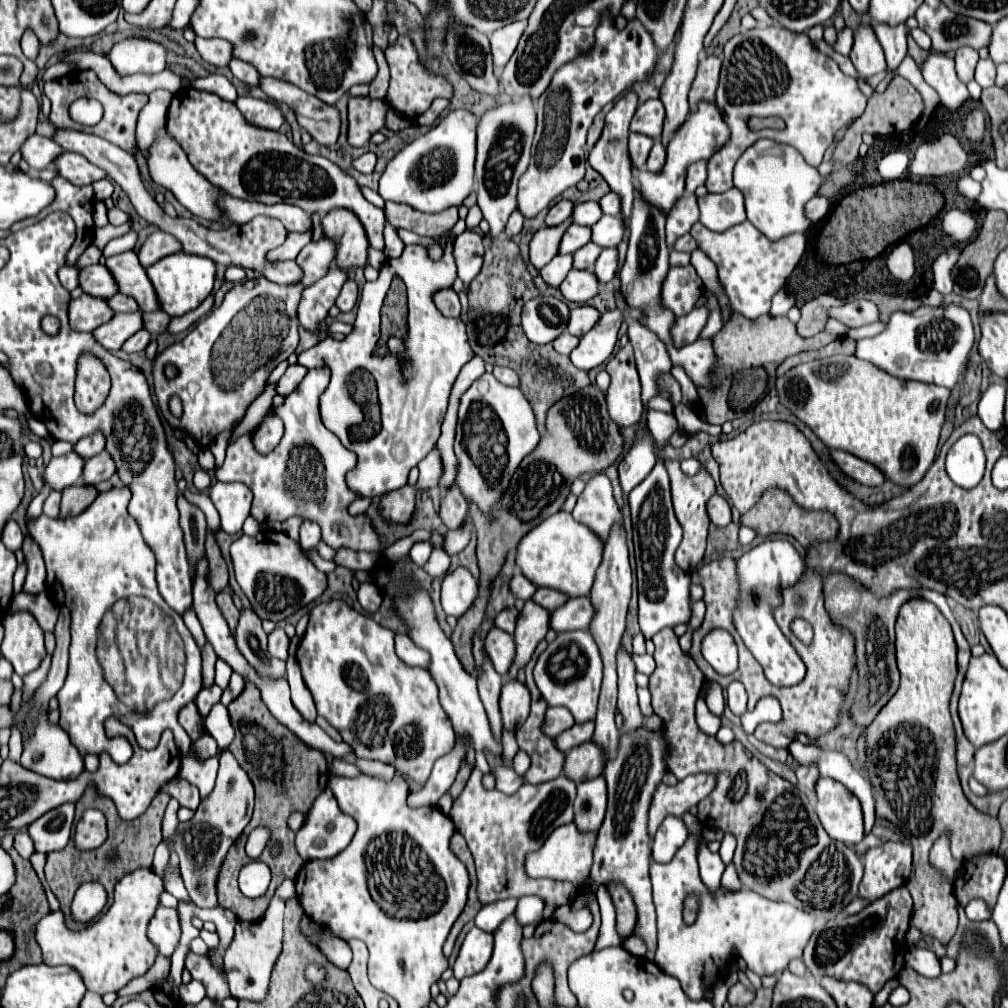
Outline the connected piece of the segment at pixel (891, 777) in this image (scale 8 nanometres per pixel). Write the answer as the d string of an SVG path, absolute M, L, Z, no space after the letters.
M910 599L902 605L898 621L896 621L896 659L900 669L900 687L896 695L882 707L872 725L866 731L866 747L870 763L870 777L876 799L876 817L886 819L896 825L912 843L914 849L914 869L906 883L912 893L914 909L912 909L912 925L916 925L922 933L936 937L942 945L948 945L958 925L956 897L952 887L942 883L944 879L936 873L928 863L928 853L936 839L948 833L952 855L958 861L966 861L968 857L982 851L996 851L1000 847L1002 831L998 819L978 811L964 795L958 771L956 771L956 735L950 717L950 697L956 681L956 641L952 635L952 627L930 601Z

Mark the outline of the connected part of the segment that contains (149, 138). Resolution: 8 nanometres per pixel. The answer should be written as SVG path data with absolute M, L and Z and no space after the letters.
M156 89L150 93L150 101L140 111L138 127L136 127L136 139L138 139L140 149L150 147L152 141L156 139L156 133L164 127L168 105L170 105L172 97L174 95L170 91L164 91L164 89Z

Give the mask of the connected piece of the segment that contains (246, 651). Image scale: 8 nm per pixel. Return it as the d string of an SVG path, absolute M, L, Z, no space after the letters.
M242 607L234 635L236 635L236 643L242 655L250 661L250 665L260 675L270 675L270 677L286 675L286 661L280 661L268 655L266 633L262 629L262 621L250 607Z

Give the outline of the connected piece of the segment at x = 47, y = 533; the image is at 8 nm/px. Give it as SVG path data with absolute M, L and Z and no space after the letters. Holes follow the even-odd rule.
M116 487L112 491L100 493L94 499L94 503L76 517L50 519L42 513L40 517L26 521L28 533L38 541L46 561L48 585L52 587L50 595L54 603L68 605L70 619L72 619L68 677L64 687L56 695L60 703L60 727L70 735L72 745L80 749L82 755L88 755L88 753L100 755L105 751L118 764L126 763L131 758L133 749L125 737L106 737L104 721L108 717L120 717L124 725L130 725L138 739L138 745L144 749L154 749L158 745L162 731L170 729L184 755L188 753L192 741L184 733L184 727L178 723L178 713L184 705L194 701L196 693L200 693L202 689L200 649L196 647L182 617L168 607L168 603L162 599L156 587L156 575L154 575L156 557L152 549L146 545L140 533L140 525L136 525L136 519L130 517L128 513L130 497L132 497L132 491L128 487ZM130 595L142 595L154 601L156 605L160 605L164 613L168 613L174 619L186 647L186 675L184 675L182 687L172 699L158 703L146 715L124 709L124 705L114 695L114 689L106 683L96 659L96 631L102 621L102 615L116 599L130 597Z

